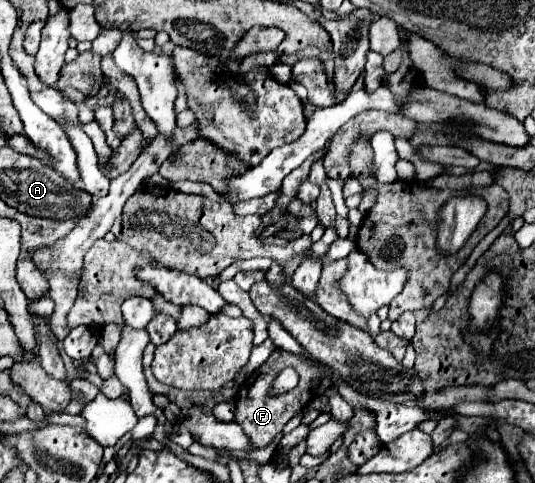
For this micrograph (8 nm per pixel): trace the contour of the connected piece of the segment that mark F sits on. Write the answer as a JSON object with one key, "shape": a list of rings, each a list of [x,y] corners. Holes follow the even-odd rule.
{"shape":[[[276,348],[270,354],[270,358],[254,374],[250,374],[250,378],[246,378],[246,382],[240,386],[238,398],[236,398],[236,422],[246,430],[246,434],[250,436],[250,440],[254,442],[256,448],[270,444],[274,436],[282,434],[284,424],[308,406],[308,398],[314,398],[314,394],[316,394],[314,382],[320,378],[328,378],[328,374],[330,374],[330,366],[316,362],[316,360],[310,362],[310,358],[306,358],[306,356],[298,356],[298,354],[286,352],[282,348]],[[288,366],[298,372],[298,376],[300,376],[298,386],[290,392],[280,394],[280,396],[270,394],[276,376]]]}

